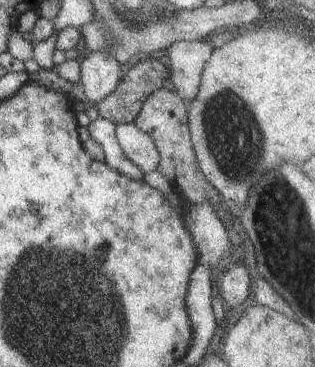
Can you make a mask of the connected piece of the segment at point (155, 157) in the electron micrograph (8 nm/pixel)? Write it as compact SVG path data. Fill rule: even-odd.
M131 122L115 125L115 135L125 157L131 163L135 163L144 174L157 171L160 155L153 139L145 131L139 131L139 127Z

